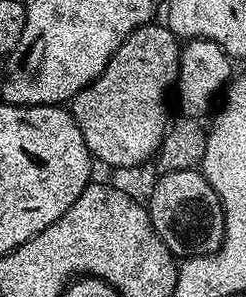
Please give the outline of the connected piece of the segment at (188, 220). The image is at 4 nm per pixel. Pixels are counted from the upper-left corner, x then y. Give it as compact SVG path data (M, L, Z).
M194 168L160 173L157 178L146 208L162 243L166 243L168 250L180 259L216 252L224 238L224 212L214 187L210 187L204 174Z

